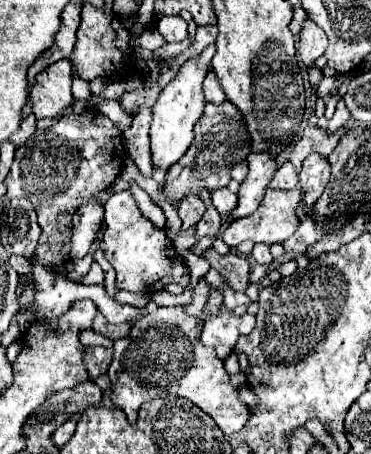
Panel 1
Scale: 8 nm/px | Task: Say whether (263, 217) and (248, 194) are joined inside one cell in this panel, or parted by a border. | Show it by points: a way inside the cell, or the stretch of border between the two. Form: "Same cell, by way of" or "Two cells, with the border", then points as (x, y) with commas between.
Two cells, with the border (228, 220), (241, 219), (241, 217), (255, 212), (269, 187)

